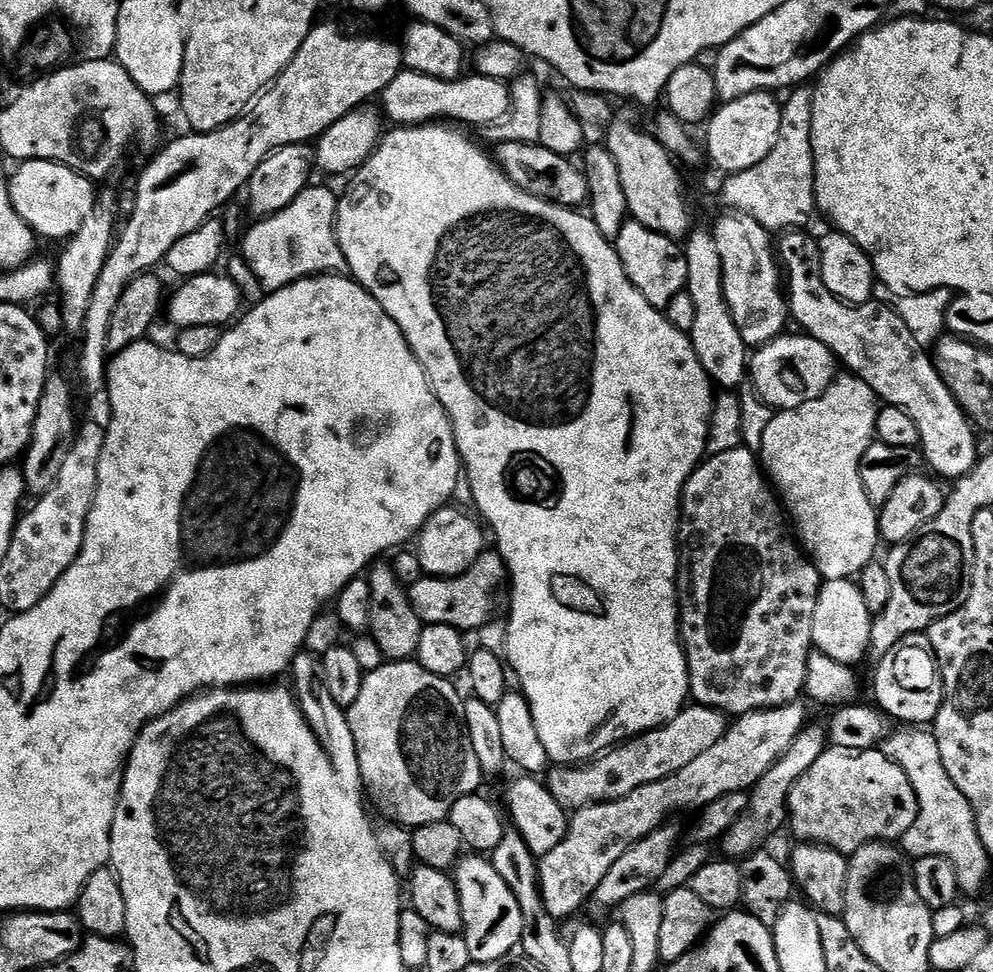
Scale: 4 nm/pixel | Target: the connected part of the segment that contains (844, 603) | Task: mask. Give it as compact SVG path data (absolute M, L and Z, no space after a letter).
M824 580L820 585L818 606L814 606L813 645L834 662L853 666L869 655L872 646L872 621L874 614L866 610L866 598L862 598L859 583L852 580Z

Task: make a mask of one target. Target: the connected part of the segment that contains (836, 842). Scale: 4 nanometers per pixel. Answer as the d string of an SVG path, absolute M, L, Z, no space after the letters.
M829 747L798 778L792 787L788 799L788 815L790 832L797 841L809 844L822 844L825 848L833 848L836 852L851 854L862 846L877 842L896 842L904 837L906 830L914 826L914 818L918 814L918 798L910 778L892 761L883 750L871 748L865 752L846 754L843 748Z

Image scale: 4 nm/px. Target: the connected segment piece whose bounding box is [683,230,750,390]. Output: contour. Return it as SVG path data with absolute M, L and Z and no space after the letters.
M693 231L687 237L683 249L688 275L686 291L690 298L694 298L694 330L690 334L694 354L698 354L702 370L706 370L717 389L739 389L750 370L750 346L744 341L742 334L738 334L738 326L734 326L734 318L726 302L722 258L718 255L715 235L711 231Z

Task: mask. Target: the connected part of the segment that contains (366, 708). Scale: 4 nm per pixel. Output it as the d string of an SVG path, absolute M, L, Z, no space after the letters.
M415 659L394 660L385 662L378 666L378 670L367 673L362 682L362 690L358 694L358 699L354 701L354 706L347 708L350 730L354 734L354 746L358 746L358 766L360 767L360 778L363 791L368 791L367 799L376 803L376 808L384 816L389 816L396 824L405 824L409 830L424 827L430 823L442 823L449 819L452 807L460 798L466 798L472 793L479 793L482 773L478 766L478 757L474 754L474 745L470 742L468 733L468 713L466 711L466 700L460 697L460 692L455 688L451 679L430 674L422 665L417 664Z

